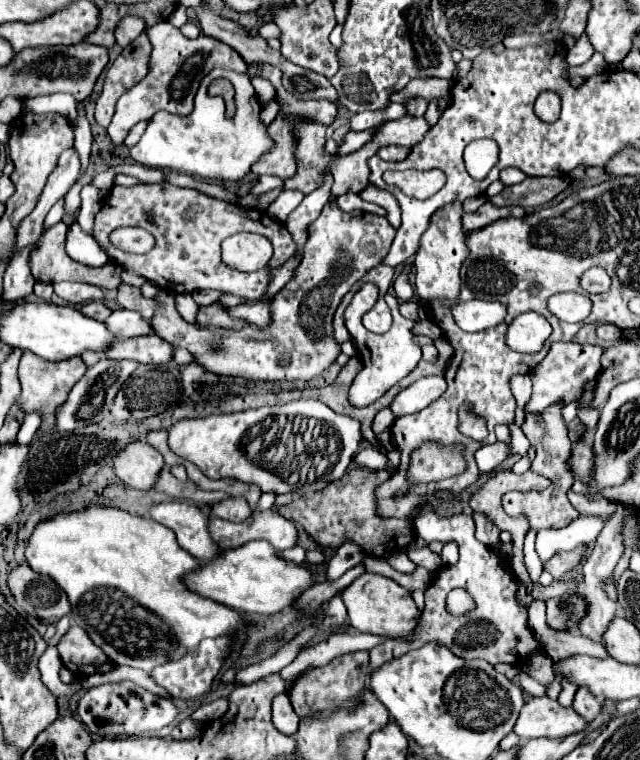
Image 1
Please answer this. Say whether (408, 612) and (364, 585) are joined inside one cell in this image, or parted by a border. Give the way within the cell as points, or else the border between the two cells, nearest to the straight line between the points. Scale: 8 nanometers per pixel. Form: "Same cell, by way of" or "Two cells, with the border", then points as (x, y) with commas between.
Same cell, by way of (387, 596)

